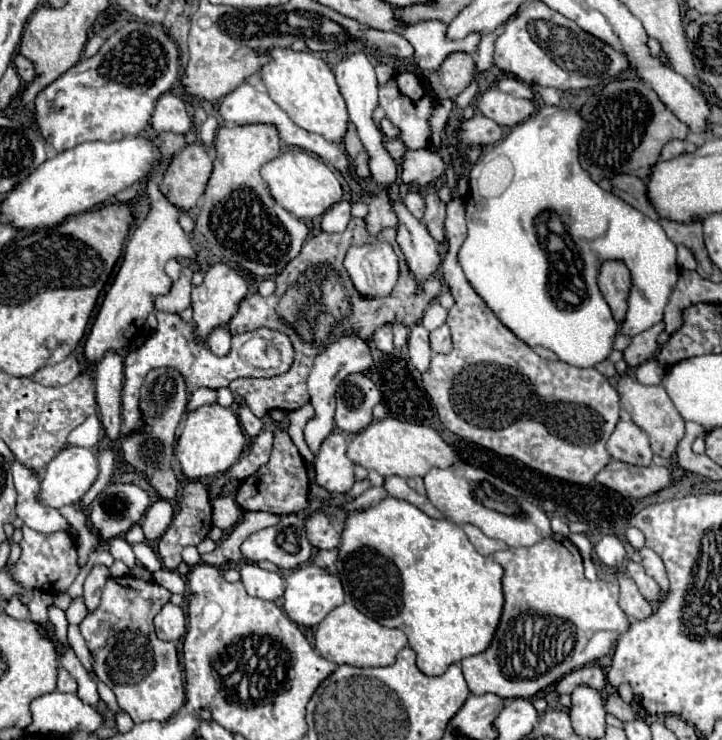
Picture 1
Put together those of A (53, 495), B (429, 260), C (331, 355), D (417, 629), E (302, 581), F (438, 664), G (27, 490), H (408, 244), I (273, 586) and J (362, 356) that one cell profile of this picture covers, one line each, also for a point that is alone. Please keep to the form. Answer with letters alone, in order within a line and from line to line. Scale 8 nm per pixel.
A
B H
C J
D F
E
G
I

